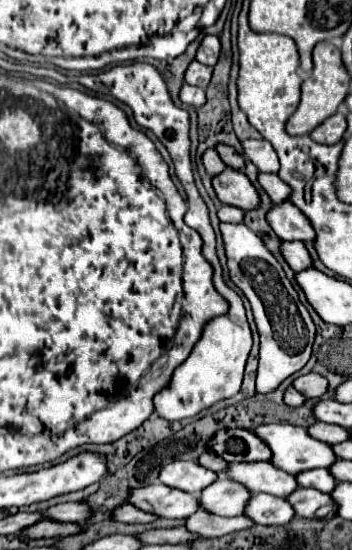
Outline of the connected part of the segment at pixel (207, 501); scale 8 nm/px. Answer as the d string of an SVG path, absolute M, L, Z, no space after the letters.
M220 475L212 485L208 485L202 491L200 503L210 513L234 517L244 513L244 505L248 505L248 497L252 497L250 489L244 489L244 485L236 485L236 481L228 481L228 477Z

